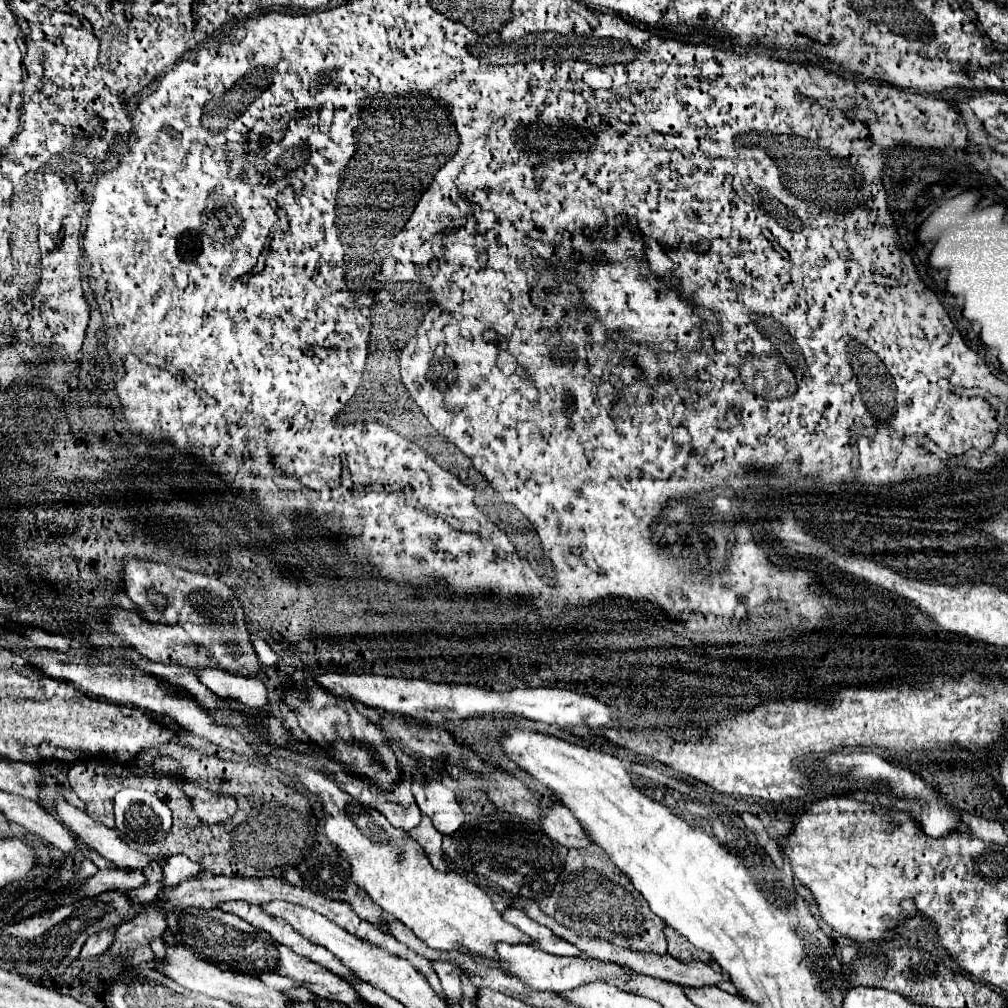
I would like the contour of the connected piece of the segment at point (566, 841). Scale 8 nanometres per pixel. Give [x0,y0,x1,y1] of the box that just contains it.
[541,802,589,848]

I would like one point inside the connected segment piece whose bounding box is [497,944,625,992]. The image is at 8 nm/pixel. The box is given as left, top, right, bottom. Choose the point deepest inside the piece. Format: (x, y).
(542, 971)

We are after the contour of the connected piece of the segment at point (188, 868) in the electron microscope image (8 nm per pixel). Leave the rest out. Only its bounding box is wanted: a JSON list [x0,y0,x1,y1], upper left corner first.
[161,854,205,890]

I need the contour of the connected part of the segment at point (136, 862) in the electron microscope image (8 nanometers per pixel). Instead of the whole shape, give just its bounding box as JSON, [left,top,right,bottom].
[55,798,149,868]

